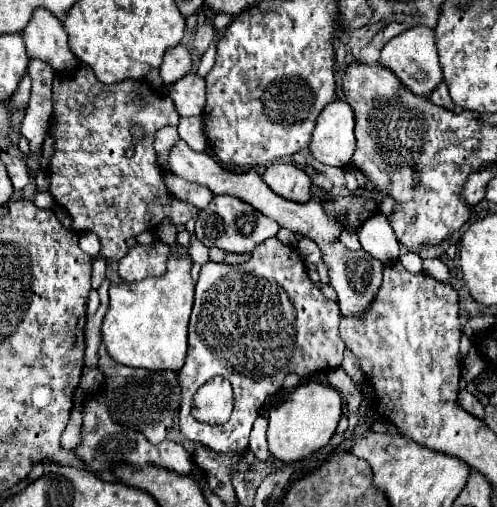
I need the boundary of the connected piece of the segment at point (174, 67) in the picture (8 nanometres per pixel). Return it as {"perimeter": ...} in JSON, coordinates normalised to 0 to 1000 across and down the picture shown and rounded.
{"perimeter":[[[354,89],[330,105],[330,120],[322,128],[322,152],[334,168],[366,156],[386,132],[386,108],[370,89]]]}

